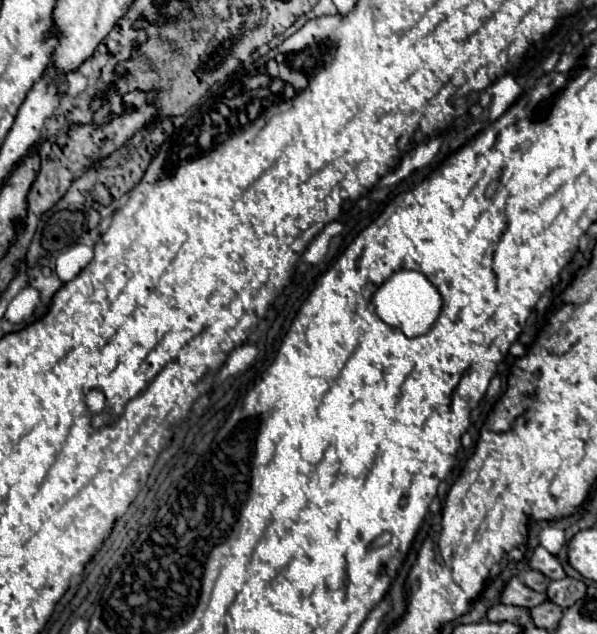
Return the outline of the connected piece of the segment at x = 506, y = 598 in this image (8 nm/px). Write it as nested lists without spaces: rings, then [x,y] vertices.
[[[510,578],[504,584],[504,590],[500,594],[502,604],[512,604],[512,606],[522,606],[522,608],[538,606],[544,600],[546,600],[546,594],[540,594],[540,592],[534,592],[534,590],[526,588],[518,578]]]

